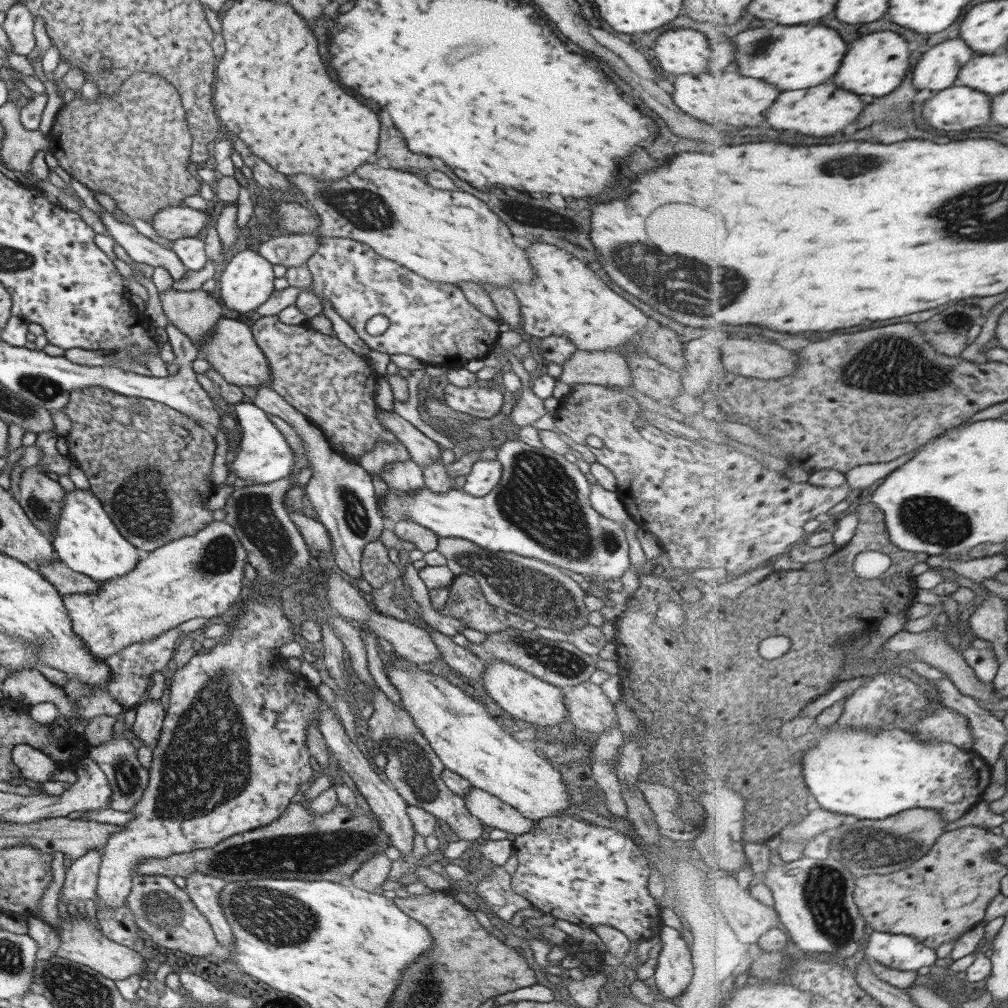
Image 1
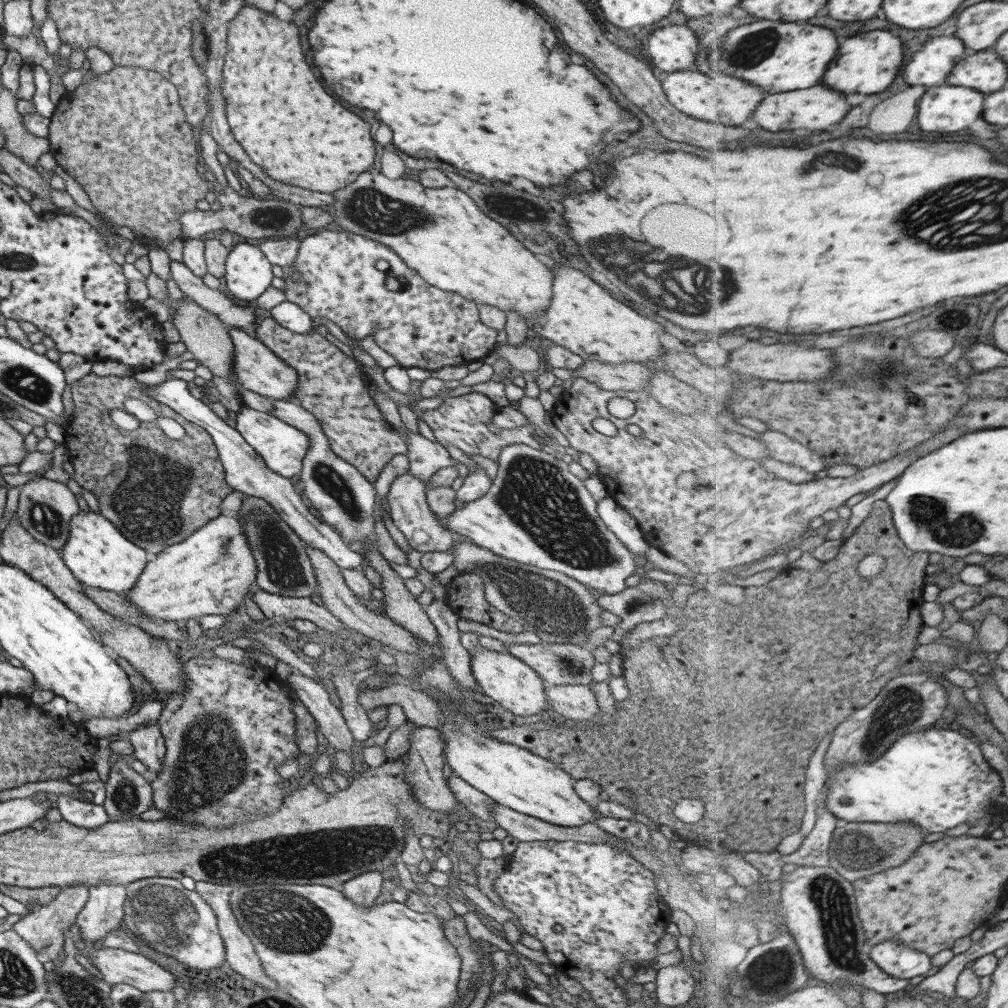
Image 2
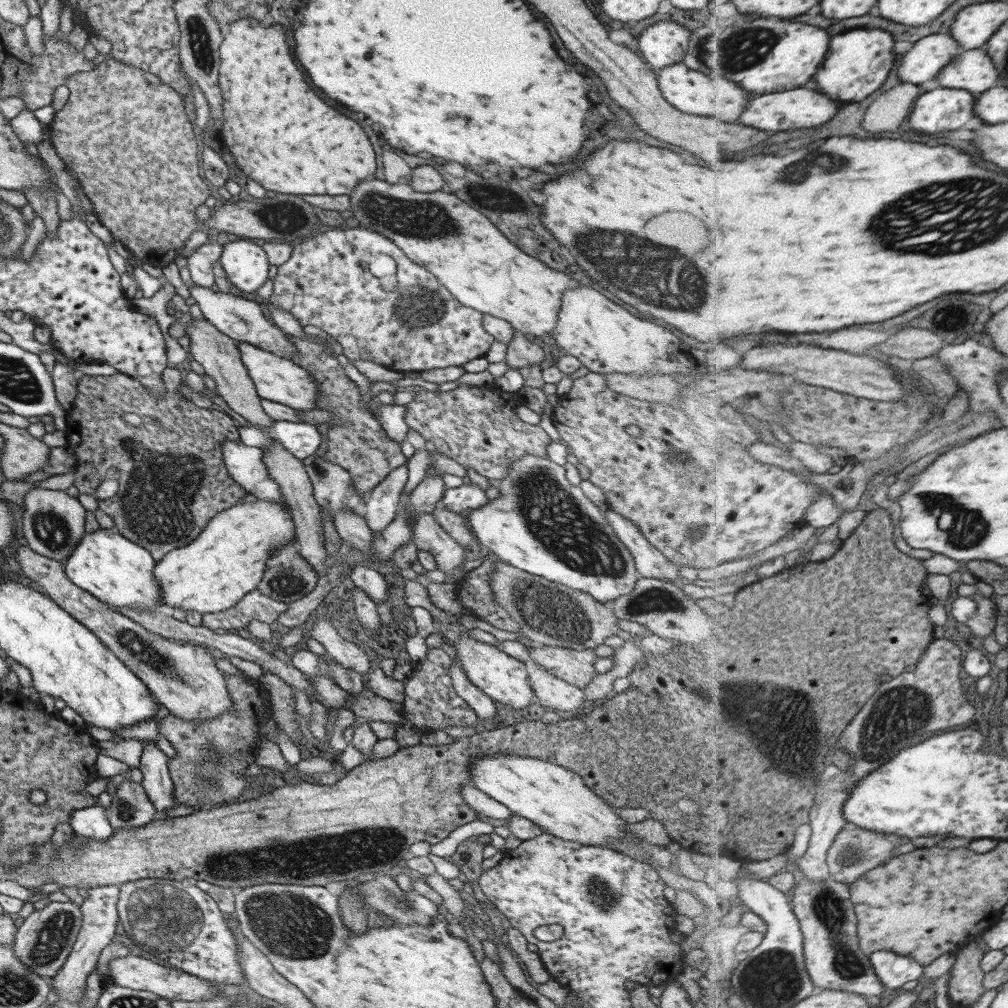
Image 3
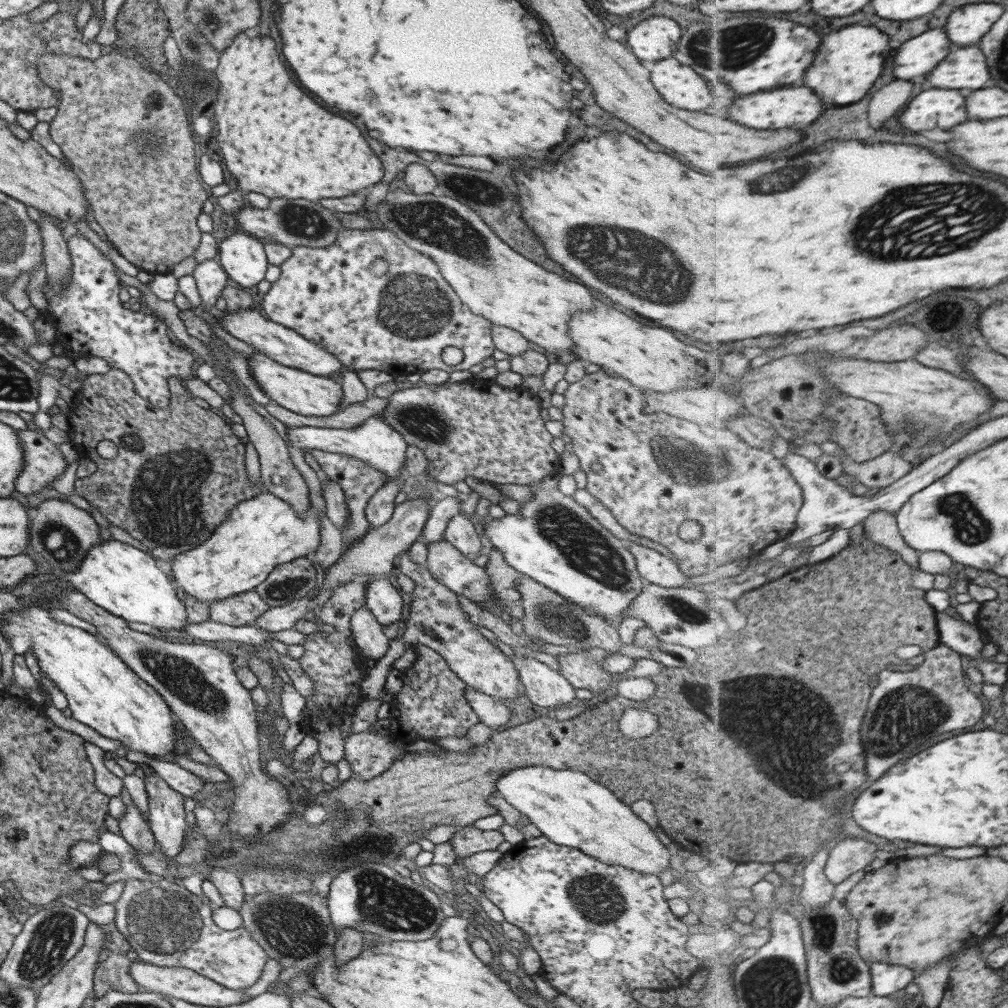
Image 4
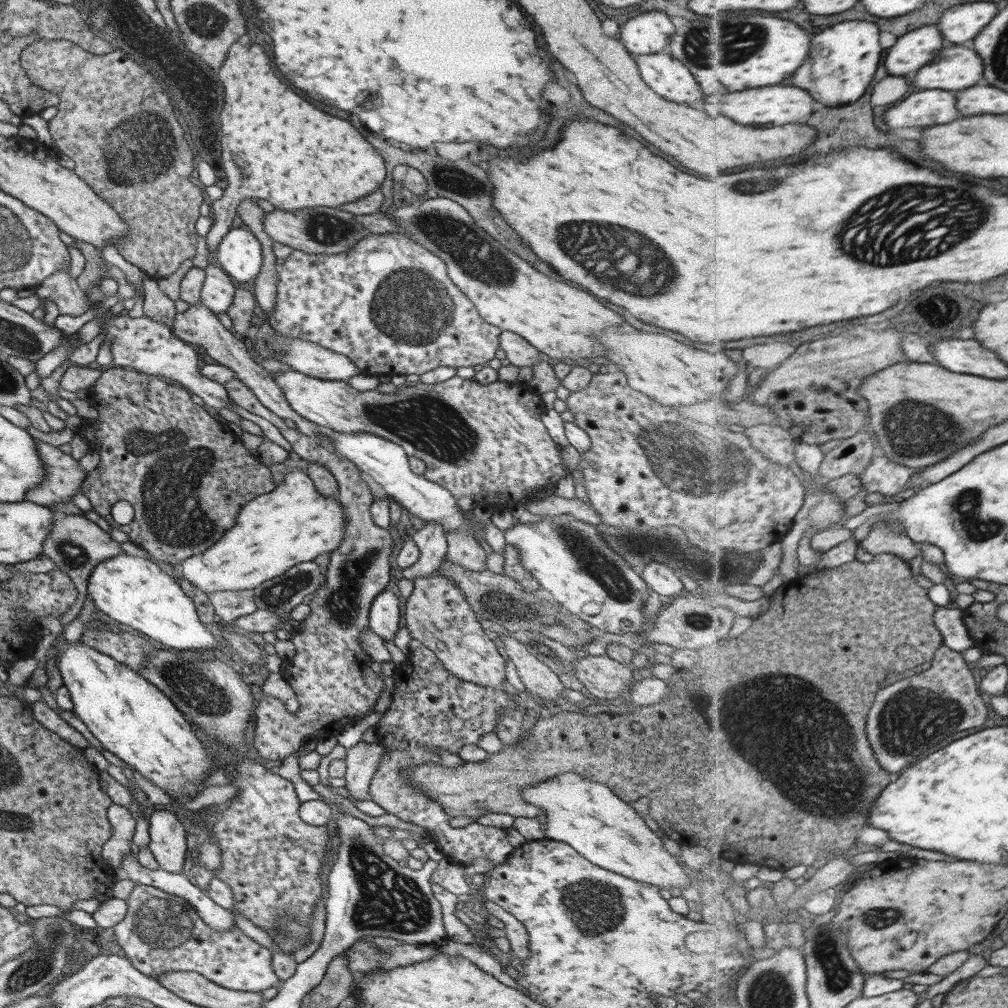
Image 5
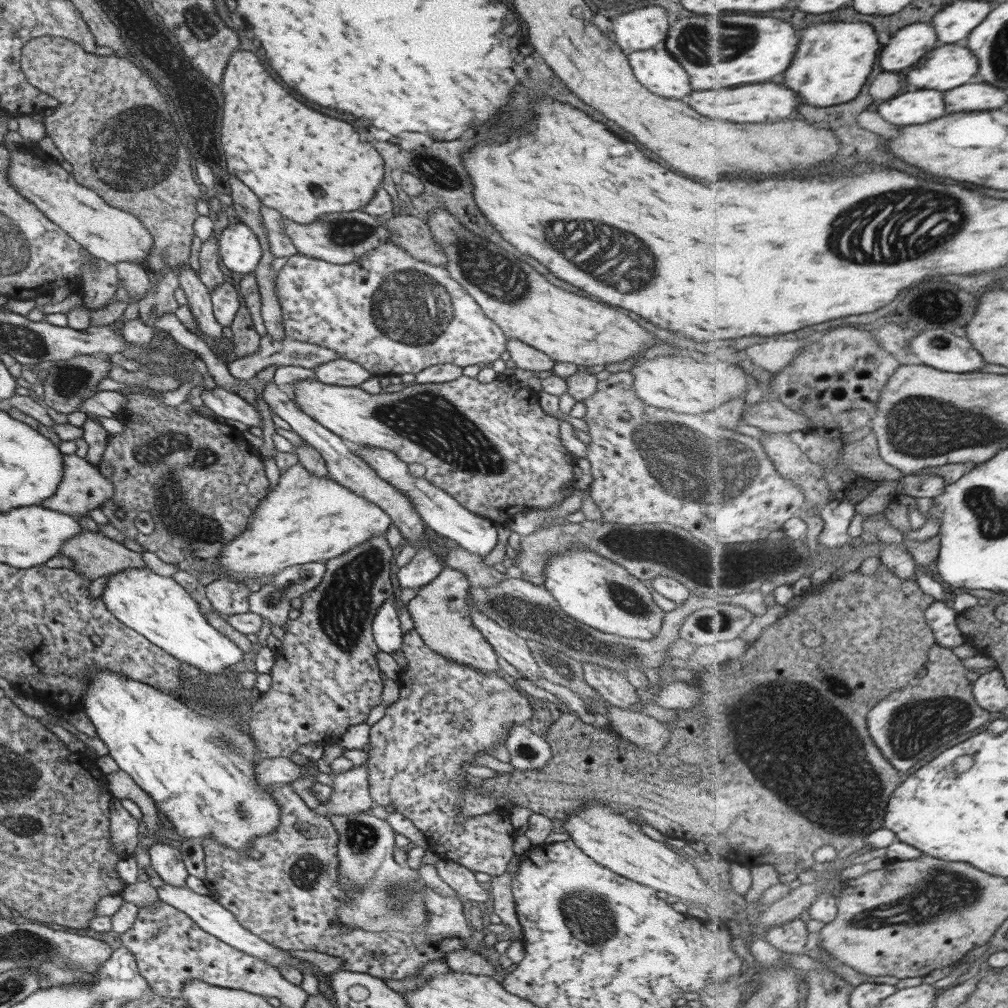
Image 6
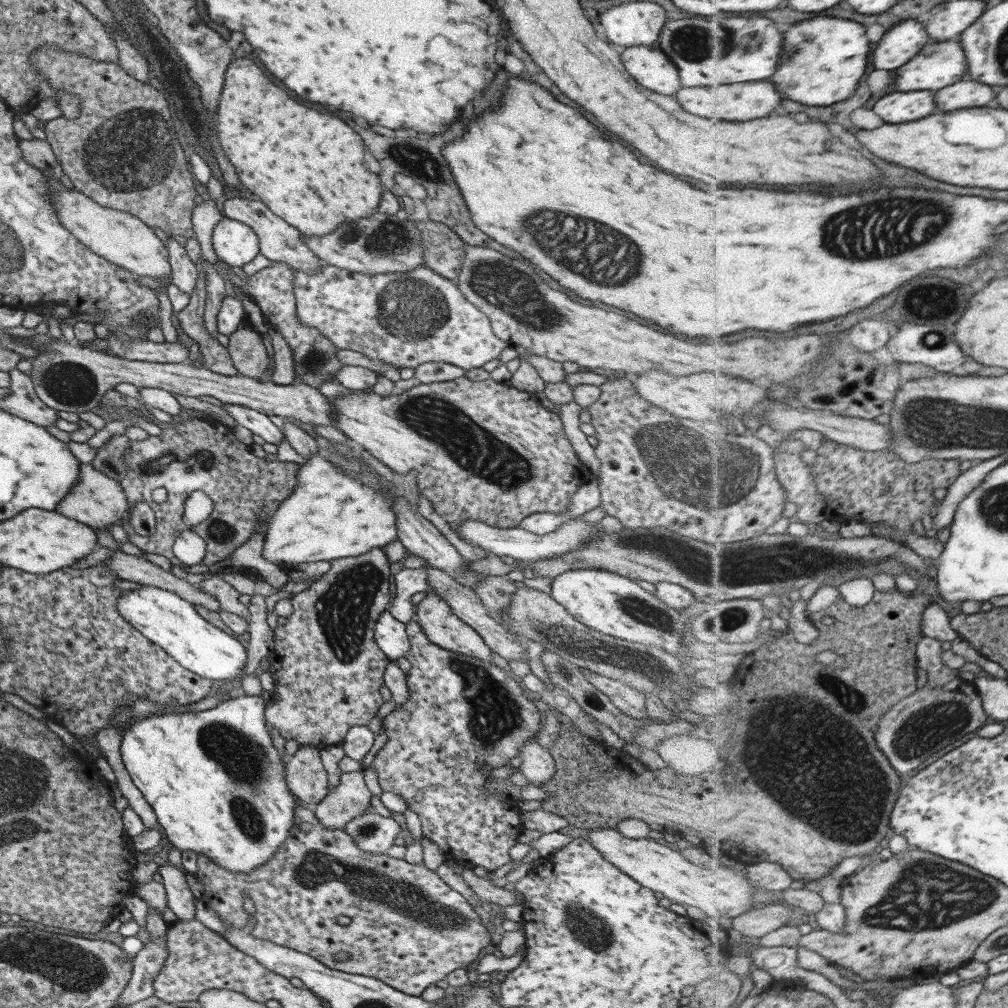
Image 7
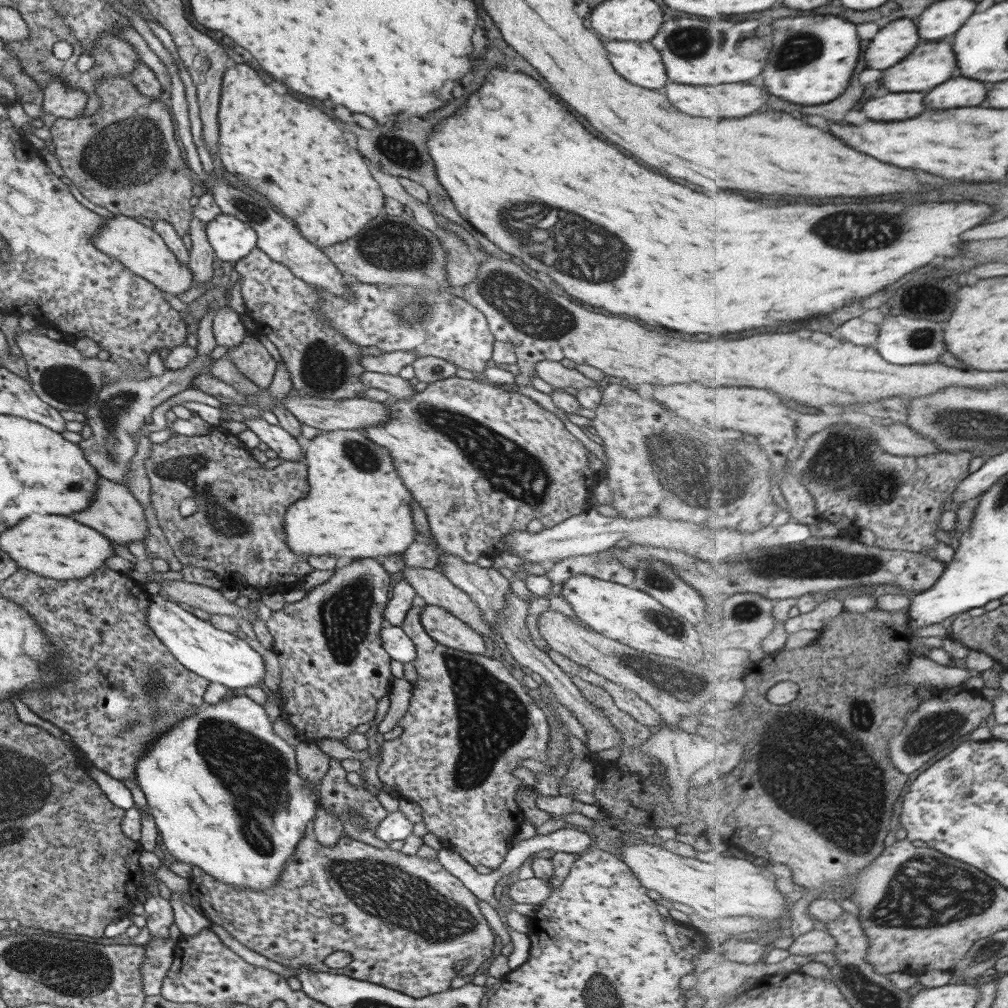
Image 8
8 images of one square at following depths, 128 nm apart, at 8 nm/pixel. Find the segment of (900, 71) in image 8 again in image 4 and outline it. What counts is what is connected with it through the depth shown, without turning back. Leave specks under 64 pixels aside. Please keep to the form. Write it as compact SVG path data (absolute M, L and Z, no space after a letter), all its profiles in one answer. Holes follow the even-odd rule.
M962 48L952 52L928 80L936 88L980 90L992 80L992 72L986 54L980 48Z

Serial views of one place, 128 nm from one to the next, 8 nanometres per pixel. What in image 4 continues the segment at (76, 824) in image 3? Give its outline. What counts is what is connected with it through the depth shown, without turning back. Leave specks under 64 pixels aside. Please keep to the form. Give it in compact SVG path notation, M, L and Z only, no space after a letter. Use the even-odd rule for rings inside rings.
M102 831L99 834L97 840L103 851L108 853L116 853L121 860L119 864L119 870L111 872L101 880L104 884L112 884L113 882L122 881L125 882L130 879L136 880L158 880L158 876L146 872L135 860L135 849L130 843L126 842L126 839L121 835L114 832Z

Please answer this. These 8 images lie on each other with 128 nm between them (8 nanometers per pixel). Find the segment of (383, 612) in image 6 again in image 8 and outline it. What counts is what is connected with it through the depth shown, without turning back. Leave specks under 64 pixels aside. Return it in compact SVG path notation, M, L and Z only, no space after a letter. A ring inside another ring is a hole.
M384 620L380 629L381 643L392 659L406 664L412 662L417 655L412 639L399 626L392 626Z

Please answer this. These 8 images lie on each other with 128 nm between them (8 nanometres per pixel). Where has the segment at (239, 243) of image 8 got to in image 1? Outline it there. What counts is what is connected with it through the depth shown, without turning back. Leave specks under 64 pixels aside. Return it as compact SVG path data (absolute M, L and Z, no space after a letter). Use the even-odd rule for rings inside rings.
M255 245L236 254L220 276L220 298L224 306L236 312L252 312L270 298L275 289L272 264L256 252Z

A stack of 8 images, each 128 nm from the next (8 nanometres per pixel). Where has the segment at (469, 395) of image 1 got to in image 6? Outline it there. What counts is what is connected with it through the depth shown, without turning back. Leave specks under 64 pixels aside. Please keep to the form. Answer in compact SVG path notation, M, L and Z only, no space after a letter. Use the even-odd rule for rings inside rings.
M460 375L456 380L443 383L418 384L416 382L406 385L403 390L394 393L374 394L362 390L359 386L336 386L320 382L318 379L304 379L294 384L294 401L298 407L306 414L310 415L316 422L319 422L324 428L331 430L334 434L341 436L351 446L369 446L372 448L388 449L396 458L400 458L406 465L422 464L425 468L425 477L432 486L444 490L450 494L457 504L464 507L468 512L477 514L482 518L494 521L497 525L508 525L518 513L528 513L532 510L550 508L552 505L560 506L565 499L564 490L568 486L574 486L574 466L579 458L575 457L562 445L559 437L558 416L550 416L542 411L539 403L539 393L534 389L522 387L520 383L507 382L505 380L494 379L490 383L480 383L476 377L467 377Z

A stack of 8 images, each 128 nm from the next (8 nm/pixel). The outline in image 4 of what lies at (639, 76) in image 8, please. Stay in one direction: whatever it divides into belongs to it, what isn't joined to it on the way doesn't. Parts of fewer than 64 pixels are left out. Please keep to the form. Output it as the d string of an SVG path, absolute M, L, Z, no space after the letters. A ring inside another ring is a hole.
M665 58L648 64L651 81L660 93L660 96L676 108L706 112L706 108L730 108L740 98L730 86L726 84L706 84L700 74L696 74L690 66L680 64L674 58Z

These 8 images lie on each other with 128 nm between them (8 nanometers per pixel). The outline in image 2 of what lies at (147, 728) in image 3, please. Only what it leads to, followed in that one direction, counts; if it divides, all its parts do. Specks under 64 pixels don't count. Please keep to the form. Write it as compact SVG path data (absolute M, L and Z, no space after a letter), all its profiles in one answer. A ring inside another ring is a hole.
M147 698L133 713L122 718L92 717L84 723L90 736L98 739L108 738L112 735L130 734L139 725L153 723L161 715L163 706L157 699Z

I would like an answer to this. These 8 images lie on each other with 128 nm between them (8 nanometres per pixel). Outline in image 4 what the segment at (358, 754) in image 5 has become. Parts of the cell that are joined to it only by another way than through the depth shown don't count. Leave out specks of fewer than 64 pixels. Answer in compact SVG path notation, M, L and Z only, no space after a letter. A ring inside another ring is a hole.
M370 731L352 733L345 742L345 759L350 763L352 774L362 780L370 780L382 774L408 751L395 746L390 737Z

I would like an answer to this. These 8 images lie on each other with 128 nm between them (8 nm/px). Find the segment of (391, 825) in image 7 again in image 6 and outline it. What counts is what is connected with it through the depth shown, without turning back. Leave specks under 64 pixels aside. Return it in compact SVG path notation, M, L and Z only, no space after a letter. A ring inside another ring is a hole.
M372 814L356 815L328 815L331 823L338 833L338 858L339 858L339 884L345 892L345 903L337 908L337 921L345 928L361 928L372 933L384 931L398 931L412 933L419 930L429 918L423 897L423 884L417 870L408 867L400 867L394 859L394 835L396 832L388 821L378 819Z

